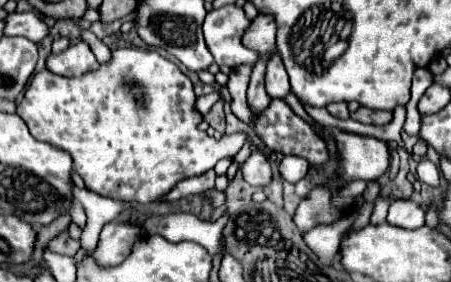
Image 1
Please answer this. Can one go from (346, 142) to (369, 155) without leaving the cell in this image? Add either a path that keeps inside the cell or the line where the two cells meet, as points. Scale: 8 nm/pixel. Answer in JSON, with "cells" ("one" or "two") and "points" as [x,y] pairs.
{"cells":"one","points":[[358,153]]}

